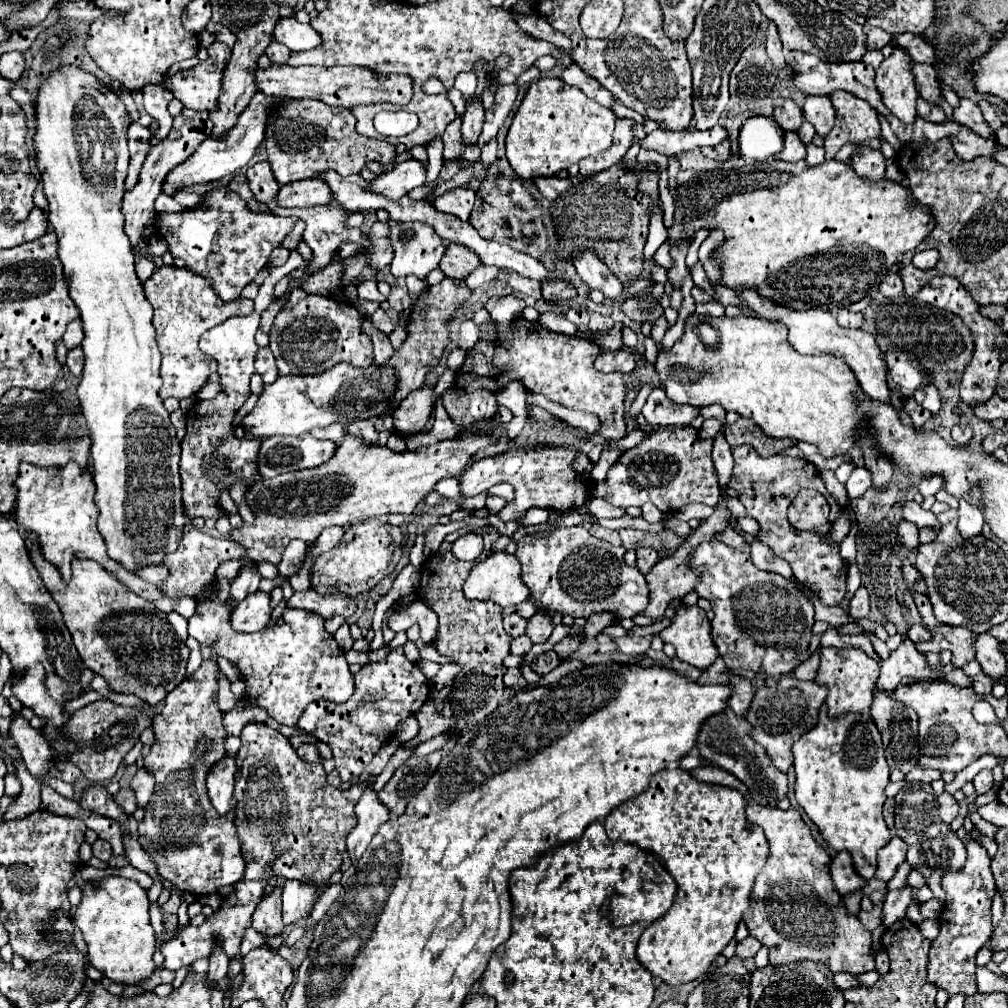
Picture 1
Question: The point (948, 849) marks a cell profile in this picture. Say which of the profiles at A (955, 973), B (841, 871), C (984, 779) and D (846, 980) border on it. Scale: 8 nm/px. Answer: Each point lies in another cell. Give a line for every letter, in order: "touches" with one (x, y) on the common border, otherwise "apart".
A: touches (953, 871)
B: apart
C: apart
D: apart

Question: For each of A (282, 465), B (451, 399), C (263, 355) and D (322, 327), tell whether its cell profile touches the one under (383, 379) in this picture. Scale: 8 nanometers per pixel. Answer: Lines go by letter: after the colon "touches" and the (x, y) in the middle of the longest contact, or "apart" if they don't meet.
A: touches (286, 436)
B: apart
C: touches (273, 382)
D: touches (328, 369)

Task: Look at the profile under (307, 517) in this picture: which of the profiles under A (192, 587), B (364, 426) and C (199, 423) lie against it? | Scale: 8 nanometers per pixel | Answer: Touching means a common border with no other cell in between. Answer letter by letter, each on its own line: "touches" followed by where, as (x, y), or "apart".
A: touches (232, 559)
B: touches (361, 438)
C: touches (254, 483)

